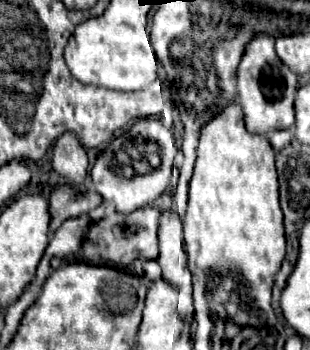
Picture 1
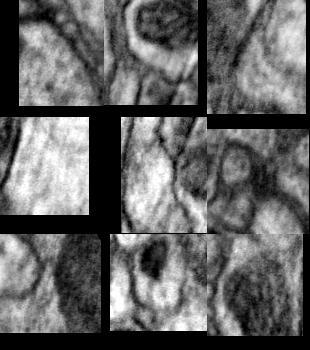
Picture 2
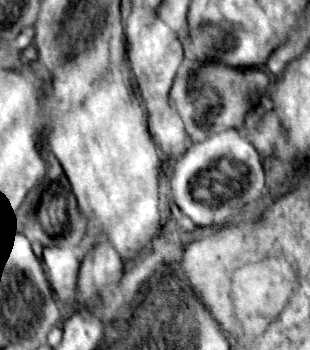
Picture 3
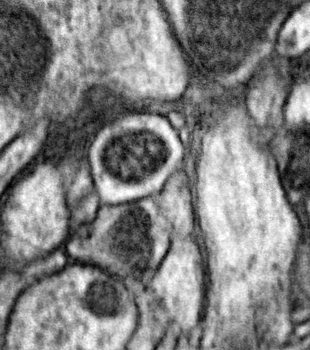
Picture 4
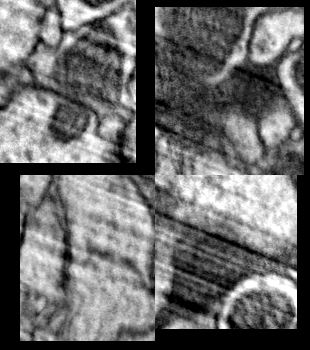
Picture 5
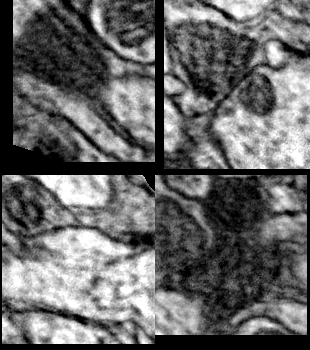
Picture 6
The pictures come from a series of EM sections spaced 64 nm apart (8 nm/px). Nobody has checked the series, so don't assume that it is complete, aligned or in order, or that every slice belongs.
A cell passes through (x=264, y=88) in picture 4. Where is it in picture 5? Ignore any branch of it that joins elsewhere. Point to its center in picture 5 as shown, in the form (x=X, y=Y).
(x=242, y=131)

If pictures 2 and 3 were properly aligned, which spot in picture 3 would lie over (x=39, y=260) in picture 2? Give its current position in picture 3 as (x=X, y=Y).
(x=302, y=283)

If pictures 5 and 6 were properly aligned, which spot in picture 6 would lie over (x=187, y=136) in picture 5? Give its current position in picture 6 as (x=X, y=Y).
(x=258, y=282)

